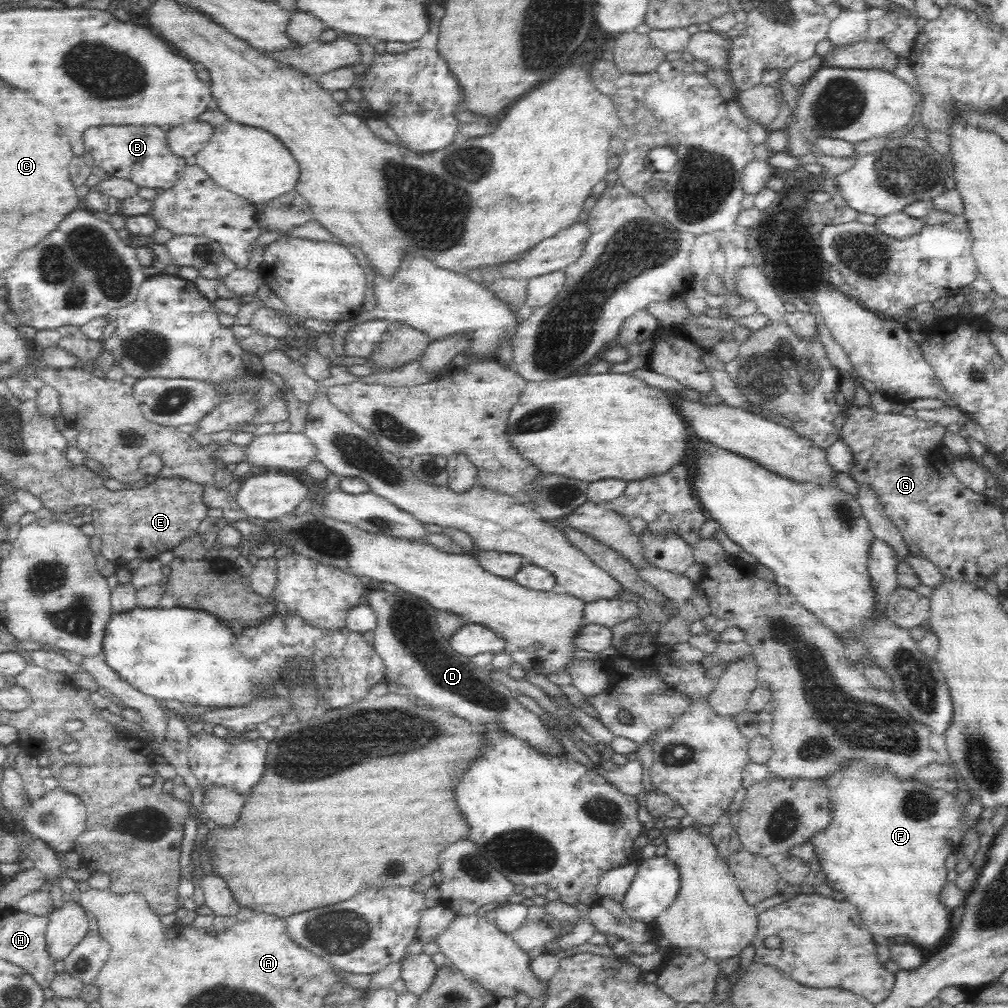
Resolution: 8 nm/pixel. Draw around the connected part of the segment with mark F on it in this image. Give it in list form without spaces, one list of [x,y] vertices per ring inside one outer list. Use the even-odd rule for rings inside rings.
[[[854,762],[846,765],[844,768],[838,769],[834,776],[825,778],[831,794],[831,809],[833,812],[832,822],[826,831],[819,832],[809,841],[816,849],[818,862],[821,865],[821,870],[827,874],[829,885],[834,891],[842,892],[846,896],[846,901],[852,903],[860,913],[862,919],[862,927],[871,932],[873,936],[884,936],[884,938],[894,938],[894,936],[902,936],[906,943],[910,943],[916,947],[920,946],[922,950],[939,950],[944,946],[946,938],[950,936],[954,930],[954,926],[950,920],[950,910],[948,910],[940,900],[941,890],[947,883],[946,874],[946,859],[950,854],[960,849],[962,834],[962,804],[956,800],[955,796],[946,792],[946,790],[938,788],[929,788],[920,782],[912,779],[910,781],[897,780],[890,774],[873,774],[864,762]]]

